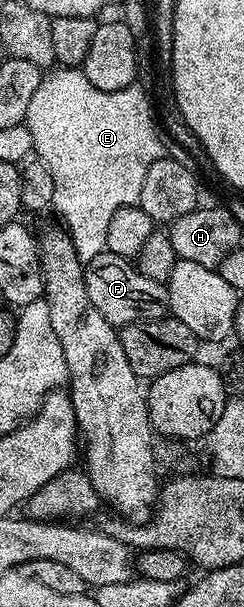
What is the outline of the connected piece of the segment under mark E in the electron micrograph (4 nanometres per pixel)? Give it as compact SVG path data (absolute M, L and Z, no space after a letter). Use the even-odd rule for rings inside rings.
M60 66L44 74L41 85L37 85L37 91L29 100L25 125L31 134L34 154L47 166L48 173L53 177L53 211L59 214L58 222L65 228L73 249L84 261L107 250L105 233L108 232L113 213L117 213L117 209L122 207L134 207L138 204L141 185L145 185L145 173L149 173L149 165L165 155L164 136L153 114L152 96L148 89L146 91L139 86L132 85L116 91L97 89L89 85L89 77L85 77L82 70Z

